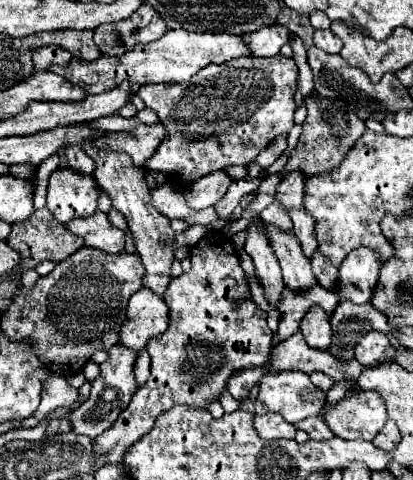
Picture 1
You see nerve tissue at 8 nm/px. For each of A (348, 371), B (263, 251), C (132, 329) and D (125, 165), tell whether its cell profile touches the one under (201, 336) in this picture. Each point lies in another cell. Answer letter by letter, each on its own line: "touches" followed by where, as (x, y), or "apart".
A: touches (269, 357)
B: touches (268, 326)
C: touches (168, 322)
D: touches (199, 239)

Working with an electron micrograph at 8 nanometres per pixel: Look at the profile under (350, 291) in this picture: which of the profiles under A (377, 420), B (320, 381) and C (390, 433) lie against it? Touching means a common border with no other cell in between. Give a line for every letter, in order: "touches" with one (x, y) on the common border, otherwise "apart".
A: apart
B: apart
C: apart

